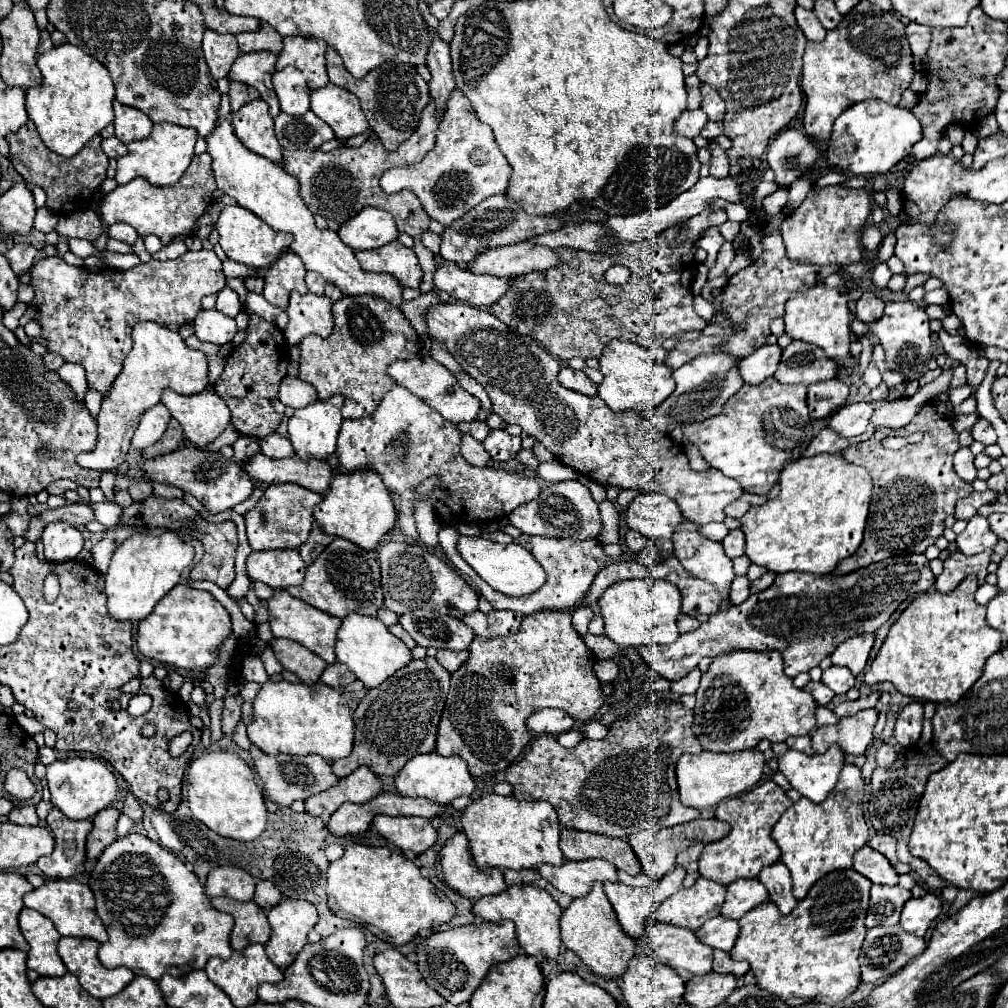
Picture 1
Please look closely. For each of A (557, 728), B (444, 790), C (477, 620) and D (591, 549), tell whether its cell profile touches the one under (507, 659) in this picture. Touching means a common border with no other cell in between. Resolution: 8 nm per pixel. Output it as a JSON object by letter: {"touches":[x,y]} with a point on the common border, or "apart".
{"A":{"touches":[547,707]},"B":{"touches":[460,757]},"C":{"touches":[502,636]},"D":{"touches":[547,609]}}

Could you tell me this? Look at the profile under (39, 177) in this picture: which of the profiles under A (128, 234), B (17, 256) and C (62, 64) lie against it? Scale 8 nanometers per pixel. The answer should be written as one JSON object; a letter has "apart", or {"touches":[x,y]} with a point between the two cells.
{"A":"apart","B":"apart","C":{"touches":[53,151]}}

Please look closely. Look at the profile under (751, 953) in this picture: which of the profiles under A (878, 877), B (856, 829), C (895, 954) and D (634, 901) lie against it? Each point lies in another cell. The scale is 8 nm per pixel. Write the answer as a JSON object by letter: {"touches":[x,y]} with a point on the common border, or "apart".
{"A":{"touches":[862,875]},"B":{"touches":[823,877]},"C":{"touches":[859,955]},"D":"apart"}

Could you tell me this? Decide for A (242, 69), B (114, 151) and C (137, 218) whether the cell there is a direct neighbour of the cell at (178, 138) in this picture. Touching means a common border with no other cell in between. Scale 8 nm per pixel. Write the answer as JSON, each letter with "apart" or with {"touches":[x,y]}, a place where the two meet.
{"A":"apart","B":{"touches":[126,154]},"C":{"touches":[159,185]}}

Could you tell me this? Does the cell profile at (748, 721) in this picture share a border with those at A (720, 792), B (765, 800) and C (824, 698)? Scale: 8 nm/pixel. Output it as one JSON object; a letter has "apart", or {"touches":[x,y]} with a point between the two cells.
{"A":{"touches":[729,752]},"B":"apart","C":{"touches":[811,695]}}

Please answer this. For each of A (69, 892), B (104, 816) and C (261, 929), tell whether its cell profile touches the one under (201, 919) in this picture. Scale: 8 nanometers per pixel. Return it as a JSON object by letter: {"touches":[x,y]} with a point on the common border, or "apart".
{"A":{"touches":[97,914]},"B":{"touches":[106,847]},"C":{"touches":[231,916]}}

